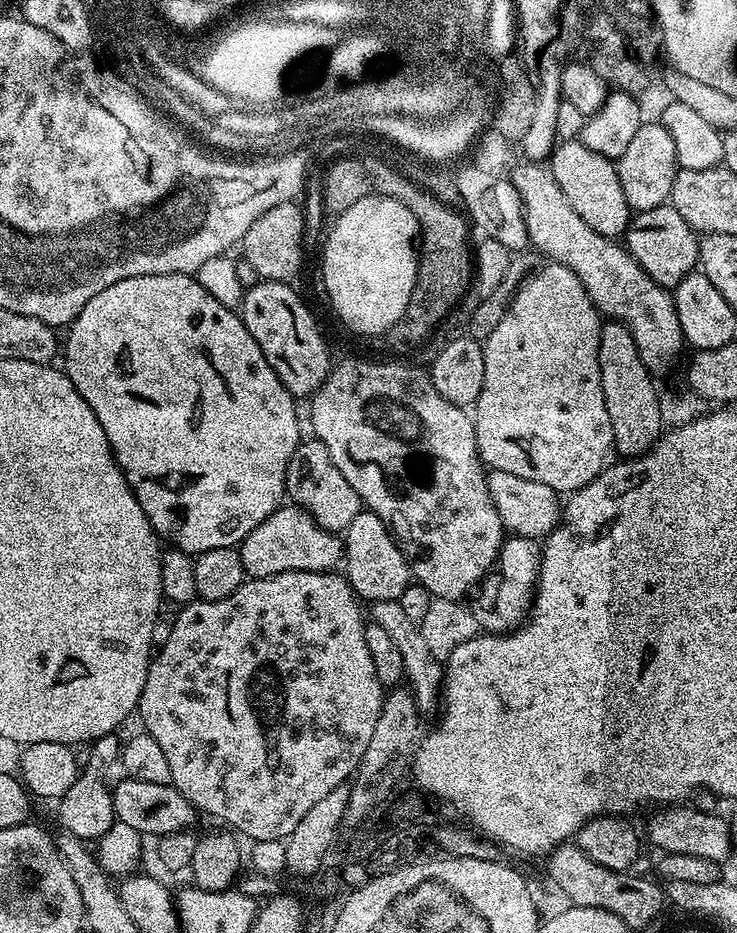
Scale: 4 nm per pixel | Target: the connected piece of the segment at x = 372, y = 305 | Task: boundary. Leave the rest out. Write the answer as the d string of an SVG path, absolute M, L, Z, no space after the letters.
M365 195L335 217L324 244L324 288L336 316L360 336L383 337L400 321L416 285L418 229L414 214L392 197Z

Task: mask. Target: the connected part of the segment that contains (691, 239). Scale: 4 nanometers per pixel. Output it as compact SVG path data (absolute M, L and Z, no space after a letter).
M670 202L654 206L645 212L636 212L628 221L628 231L622 237L628 253L658 282L663 288L675 290L682 282L682 278L689 272L697 271L700 263L701 237L674 210Z

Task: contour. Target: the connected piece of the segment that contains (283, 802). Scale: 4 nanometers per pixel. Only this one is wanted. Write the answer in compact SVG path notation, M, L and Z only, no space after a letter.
M294 570L266 578L245 579L244 584L226 598L197 599L179 609L180 613L177 614L164 645L161 648L159 645L148 666L146 686L142 686L138 705L138 717L144 723L141 724L143 731L154 738L154 742L158 742L158 747L166 754L172 787L177 788L195 806L197 813L204 815L205 812L237 833L245 832L252 842L286 841L313 805L325 798L330 790L356 775L356 767L362 762L362 754L366 754L366 746L374 735L374 725L378 723L378 714L386 695L374 674L374 661L370 658L370 649L366 647L366 616L365 613L364 616L360 613L360 607L361 601L339 571Z

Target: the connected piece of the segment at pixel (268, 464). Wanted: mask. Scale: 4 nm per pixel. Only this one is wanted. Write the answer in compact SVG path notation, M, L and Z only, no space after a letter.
M158 274L114 282L114 286L106 286L106 290L94 294L94 298L82 306L67 332L68 337L64 336L62 340L63 371L67 372L70 382L74 382L78 394L86 398L86 406L94 410L94 418L102 422L102 430L106 430L106 442L110 442L126 482L131 486L132 493L138 498L150 526L161 541L169 540L168 544L173 549L189 554L235 548L243 542L246 534L250 534L250 530L254 530L254 526L258 526L258 522L262 522L275 508L285 503L286 466L302 439L300 420L296 417L297 401L279 380L241 317L214 299L196 280L195 275Z

